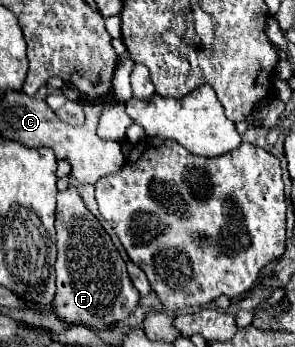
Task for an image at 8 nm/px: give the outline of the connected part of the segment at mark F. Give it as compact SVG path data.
M75 187L57 195L57 295L53 301L55 315L65 325L85 325L95 329L113 329L127 319L139 305L139 293L133 287L125 261L115 249L111 237L89 213Z

